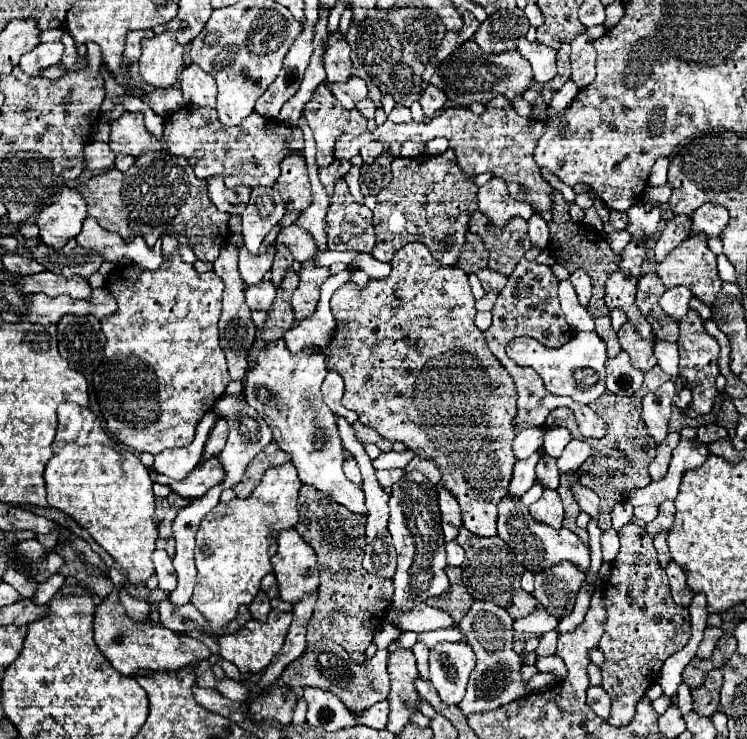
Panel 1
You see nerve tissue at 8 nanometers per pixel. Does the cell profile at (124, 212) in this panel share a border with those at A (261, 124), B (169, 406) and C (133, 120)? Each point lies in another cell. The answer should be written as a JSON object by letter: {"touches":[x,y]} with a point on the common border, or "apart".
{"A":{"touches":[188,162]},"B":{"touches":[169,234]},"C":{"touches":[149,151]}}

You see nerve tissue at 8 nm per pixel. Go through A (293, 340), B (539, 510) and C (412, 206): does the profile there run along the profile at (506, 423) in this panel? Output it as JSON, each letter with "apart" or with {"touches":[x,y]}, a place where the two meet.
{"A":{"touches":[335,320]},"B":"apart","C":{"touches":[427,249]}}

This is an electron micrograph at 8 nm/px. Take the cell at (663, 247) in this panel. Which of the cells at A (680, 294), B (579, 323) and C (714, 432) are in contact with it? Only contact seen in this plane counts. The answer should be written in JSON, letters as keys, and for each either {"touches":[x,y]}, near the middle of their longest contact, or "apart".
{"A":"apart","B":"apart","C":"apart"}

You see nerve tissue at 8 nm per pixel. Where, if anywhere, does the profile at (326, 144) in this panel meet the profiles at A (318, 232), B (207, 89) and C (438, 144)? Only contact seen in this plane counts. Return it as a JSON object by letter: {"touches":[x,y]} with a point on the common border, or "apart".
{"A":{"touches":[314,140]},"B":"apart","C":"apart"}

